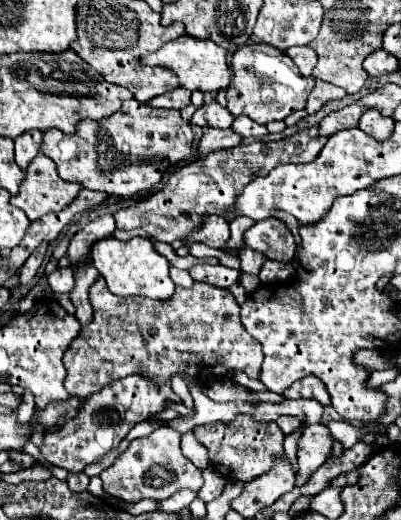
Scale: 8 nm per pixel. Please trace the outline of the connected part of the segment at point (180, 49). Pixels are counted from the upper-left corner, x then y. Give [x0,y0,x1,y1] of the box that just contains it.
[137,35,231,93]

